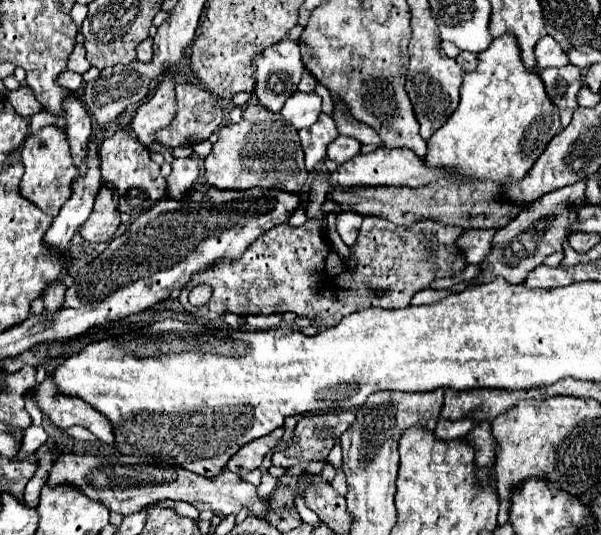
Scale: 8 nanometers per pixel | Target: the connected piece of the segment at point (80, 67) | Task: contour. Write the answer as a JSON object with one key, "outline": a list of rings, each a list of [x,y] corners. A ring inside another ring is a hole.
{"outline":[[[75,45],[71,57],[69,57],[69,65],[67,65],[69,71],[75,71],[75,73],[85,73],[91,69],[91,63],[85,59],[85,47],[83,45]]]}

